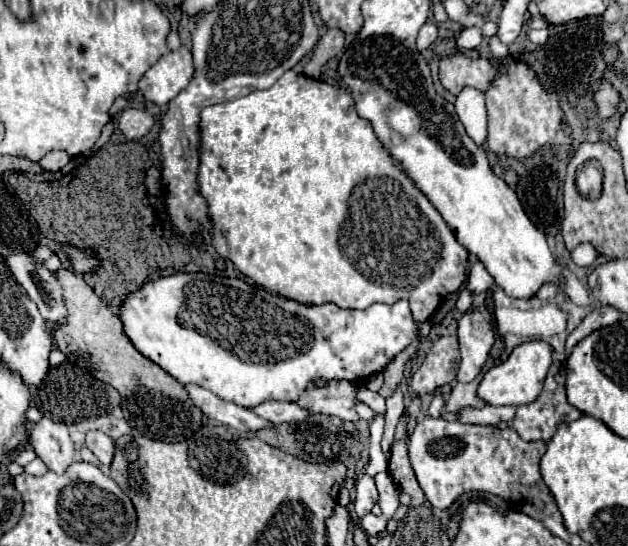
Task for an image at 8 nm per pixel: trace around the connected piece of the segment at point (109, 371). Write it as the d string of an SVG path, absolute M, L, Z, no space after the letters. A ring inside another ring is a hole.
M59 269L55 277L63 287L63 301L67 307L67 321L53 331L57 347L69 359L87 367L99 381L109 383L119 391L121 407L129 411L129 423L135 431L159 441L183 441L191 437L197 427L201 427L203 413L191 403L191 399L187 399L183 385L135 351L131 341L123 335L123 325L119 323L117 313L95 295L81 275Z

